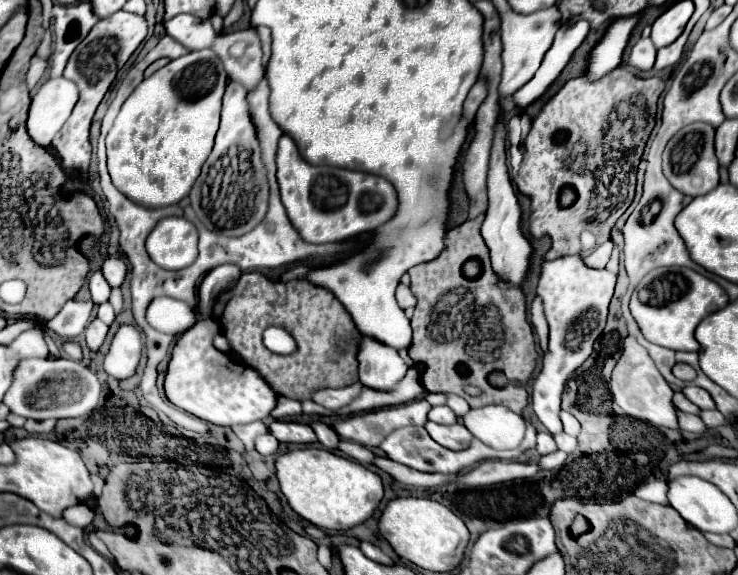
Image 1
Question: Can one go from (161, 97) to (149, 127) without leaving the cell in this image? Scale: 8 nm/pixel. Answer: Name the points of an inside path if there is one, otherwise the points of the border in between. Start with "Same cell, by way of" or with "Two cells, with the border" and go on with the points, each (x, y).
Same cell, by way of (145, 124)

